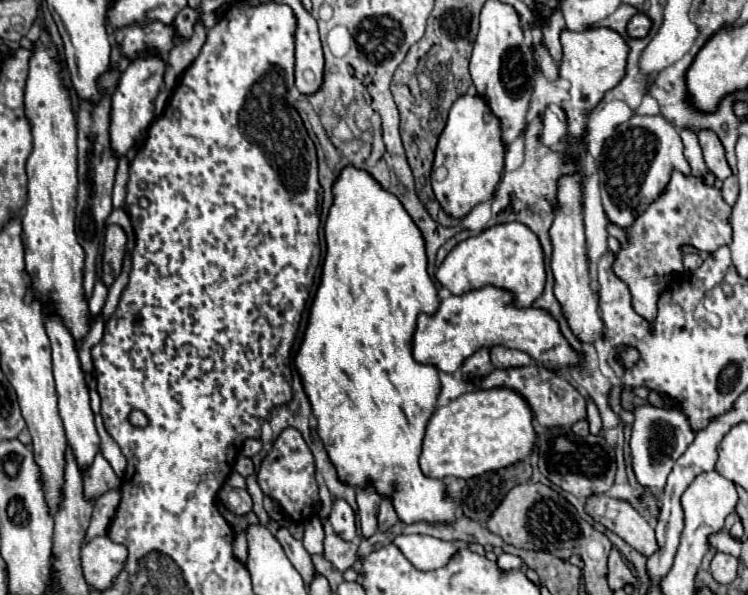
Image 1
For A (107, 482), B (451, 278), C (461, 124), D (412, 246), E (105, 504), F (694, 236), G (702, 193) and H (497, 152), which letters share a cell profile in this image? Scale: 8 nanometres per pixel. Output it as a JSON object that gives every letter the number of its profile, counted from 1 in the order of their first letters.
{"A":1,"B":2,"C":3,"D":4,"E":5,"F":6,"G":6,"H":3}

